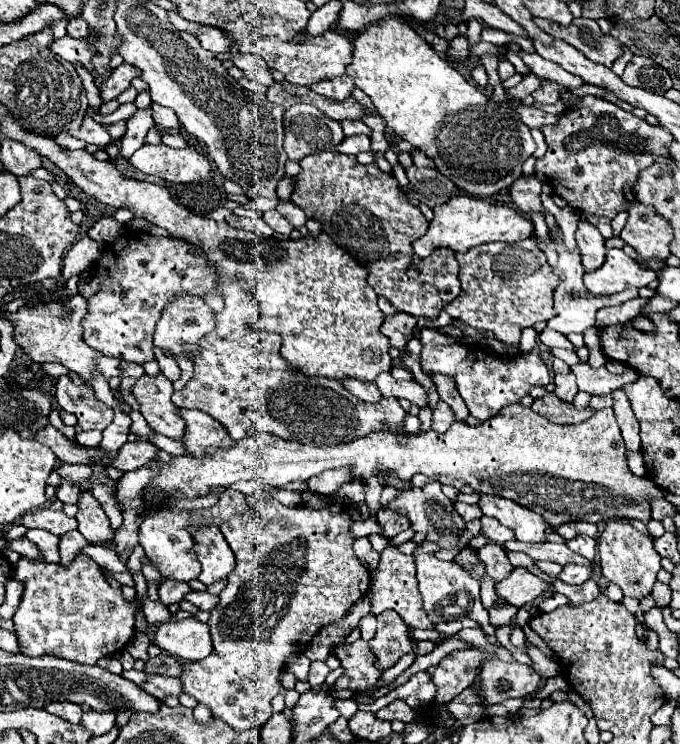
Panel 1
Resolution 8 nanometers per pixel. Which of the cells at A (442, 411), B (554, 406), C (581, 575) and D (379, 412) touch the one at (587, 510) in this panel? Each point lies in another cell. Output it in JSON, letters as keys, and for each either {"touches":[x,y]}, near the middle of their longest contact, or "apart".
{"A":{"touches":[443,431]},"B":{"touches":[559,424]},"C":"apart","D":{"touches":[313,442]}}

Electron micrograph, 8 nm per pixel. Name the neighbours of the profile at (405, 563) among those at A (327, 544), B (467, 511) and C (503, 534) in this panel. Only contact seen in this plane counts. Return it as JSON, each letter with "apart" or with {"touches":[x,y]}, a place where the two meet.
{"A":{"touches":[370,583]},"B":"apart","C":"apart"}

